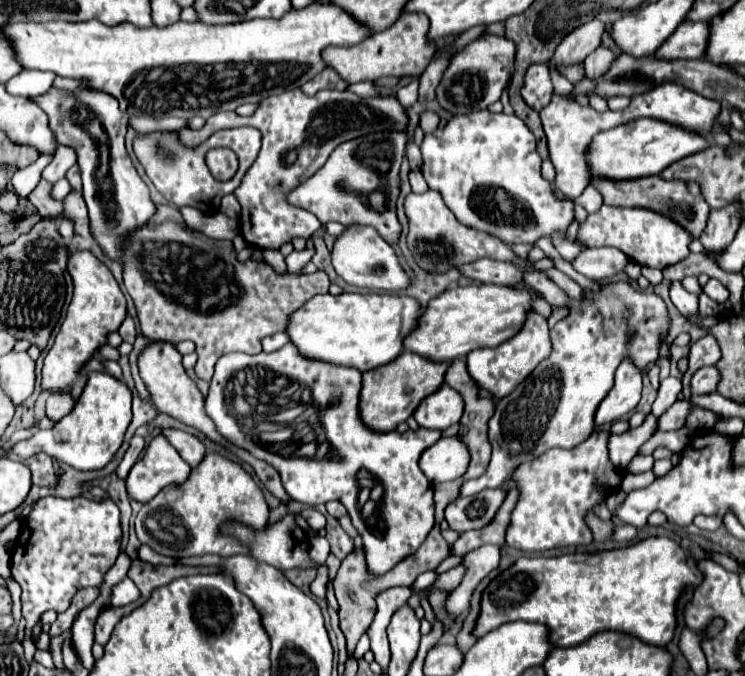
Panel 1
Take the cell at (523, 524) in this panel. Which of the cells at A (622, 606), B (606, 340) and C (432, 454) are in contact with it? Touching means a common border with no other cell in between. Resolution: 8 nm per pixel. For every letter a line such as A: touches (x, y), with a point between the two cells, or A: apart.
A: touches (535, 554)
B: touches (561, 447)
C: apart

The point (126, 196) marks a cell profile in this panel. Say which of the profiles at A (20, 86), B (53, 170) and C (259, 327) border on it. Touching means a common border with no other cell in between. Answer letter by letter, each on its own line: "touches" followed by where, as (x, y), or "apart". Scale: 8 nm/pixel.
A: touches (41, 93)
B: touches (73, 148)
C: touches (131, 229)

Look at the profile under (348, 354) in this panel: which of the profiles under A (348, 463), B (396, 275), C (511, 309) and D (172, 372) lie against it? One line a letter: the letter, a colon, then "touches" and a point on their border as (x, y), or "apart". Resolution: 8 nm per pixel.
A: touches (323, 360)
B: touches (381, 292)
C: touches (409, 331)
D: apart

